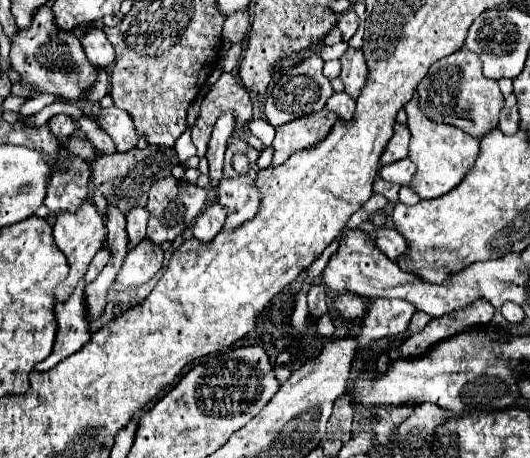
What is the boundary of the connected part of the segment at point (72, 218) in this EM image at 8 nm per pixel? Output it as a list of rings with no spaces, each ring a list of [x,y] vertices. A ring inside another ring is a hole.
[[[84,199],[84,203],[80,205],[80,211],[62,211],[54,217],[54,241],[56,241],[56,247],[66,255],[68,259],[68,265],[70,265],[70,273],[68,277],[56,287],[54,291],[54,299],[56,301],[64,301],[72,295],[76,283],[84,277],[84,273],[88,271],[88,265],[92,261],[92,257],[104,247],[106,243],[106,225],[104,225],[104,219],[102,215],[98,213],[96,205],[90,201],[90,199]]]

